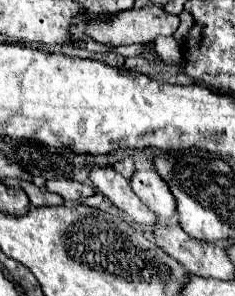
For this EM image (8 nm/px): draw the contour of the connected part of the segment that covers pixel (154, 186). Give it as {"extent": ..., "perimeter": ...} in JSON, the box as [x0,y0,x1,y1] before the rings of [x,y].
{"extent":[130,169,176,219],"perimeter":[[[148,169],[148,171],[136,171],[130,179],[132,191],[142,199],[142,203],[152,209],[158,217],[162,219],[170,219],[172,215],[176,215],[176,201],[174,195],[170,193],[170,187],[166,185],[166,181],[162,181],[162,177]]]}

